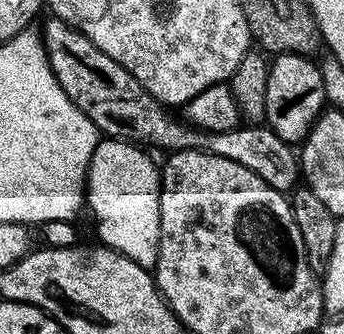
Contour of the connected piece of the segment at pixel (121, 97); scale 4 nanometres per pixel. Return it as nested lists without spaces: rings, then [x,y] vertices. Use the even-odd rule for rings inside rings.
[[[51,16],[49,20],[50,22],[40,29],[42,45],[46,48],[48,55],[48,63],[56,75],[60,87],[64,87],[64,95],[68,95],[68,99],[72,99],[72,103],[76,103],[76,107],[80,107],[80,111],[84,111],[84,115],[88,115],[88,119],[92,119],[99,134],[105,135],[107,138],[123,138],[129,142],[141,143],[146,147],[155,145],[158,149],[166,149],[167,154],[200,149],[212,155],[220,155],[224,159],[232,159],[232,163],[240,163],[240,167],[248,167],[248,171],[252,171],[252,175],[260,175],[260,179],[264,179],[264,183],[268,183],[268,187],[281,193],[289,194],[299,184],[299,154],[265,124],[246,123],[227,133],[206,133],[202,129],[197,129],[181,116],[173,117],[170,114],[173,112],[167,106],[156,100],[128,70],[120,67],[120,63],[116,63],[116,59],[112,59],[112,55],[104,55],[104,51],[100,51],[96,47],[96,43],[92,43],[92,39],[88,39],[79,29],[73,29],[71,25],[67,25],[56,16]]]

